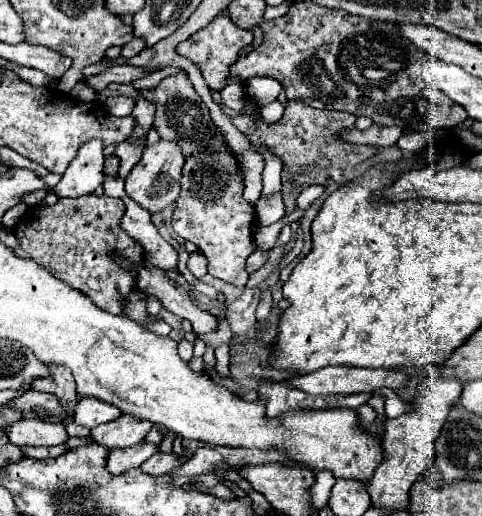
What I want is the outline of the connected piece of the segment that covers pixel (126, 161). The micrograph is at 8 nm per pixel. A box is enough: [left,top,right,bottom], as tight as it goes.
[115,142,143,180]

